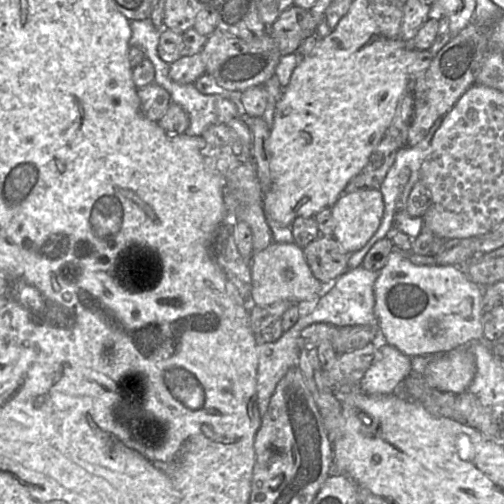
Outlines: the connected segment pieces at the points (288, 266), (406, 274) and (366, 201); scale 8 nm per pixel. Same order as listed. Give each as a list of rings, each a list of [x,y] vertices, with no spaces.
[[[274,241],[267,248],[259,252],[253,252],[252,259],[251,259],[251,279],[252,279],[252,289],[251,289],[251,294],[250,294],[250,303],[251,305],[258,305],[258,306],[268,306],[268,305],[274,304],[276,302],[281,302],[281,301],[290,301],[293,303],[305,302],[305,303],[315,304],[316,301],[324,294],[324,286],[329,286],[329,285],[322,284],[318,279],[314,277],[304,257],[303,249],[301,249],[294,242],[293,243],[279,243],[279,242]]]
[[[394,248],[374,284],[374,311],[379,321],[381,340],[409,357],[435,356],[470,342],[484,340],[482,317],[483,288],[452,265],[415,265],[408,254]]]
[[[378,188],[344,192],[332,206],[333,237],[347,253],[359,251],[378,230],[384,209]]]

